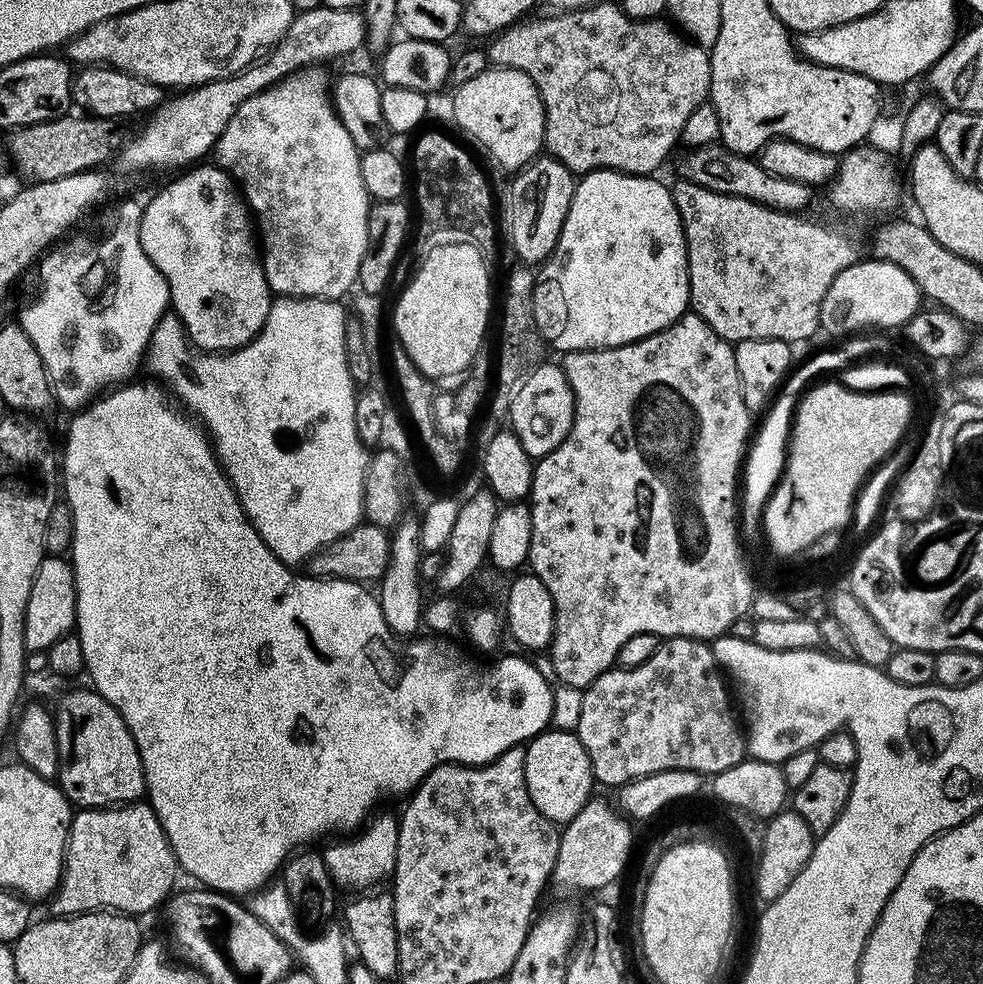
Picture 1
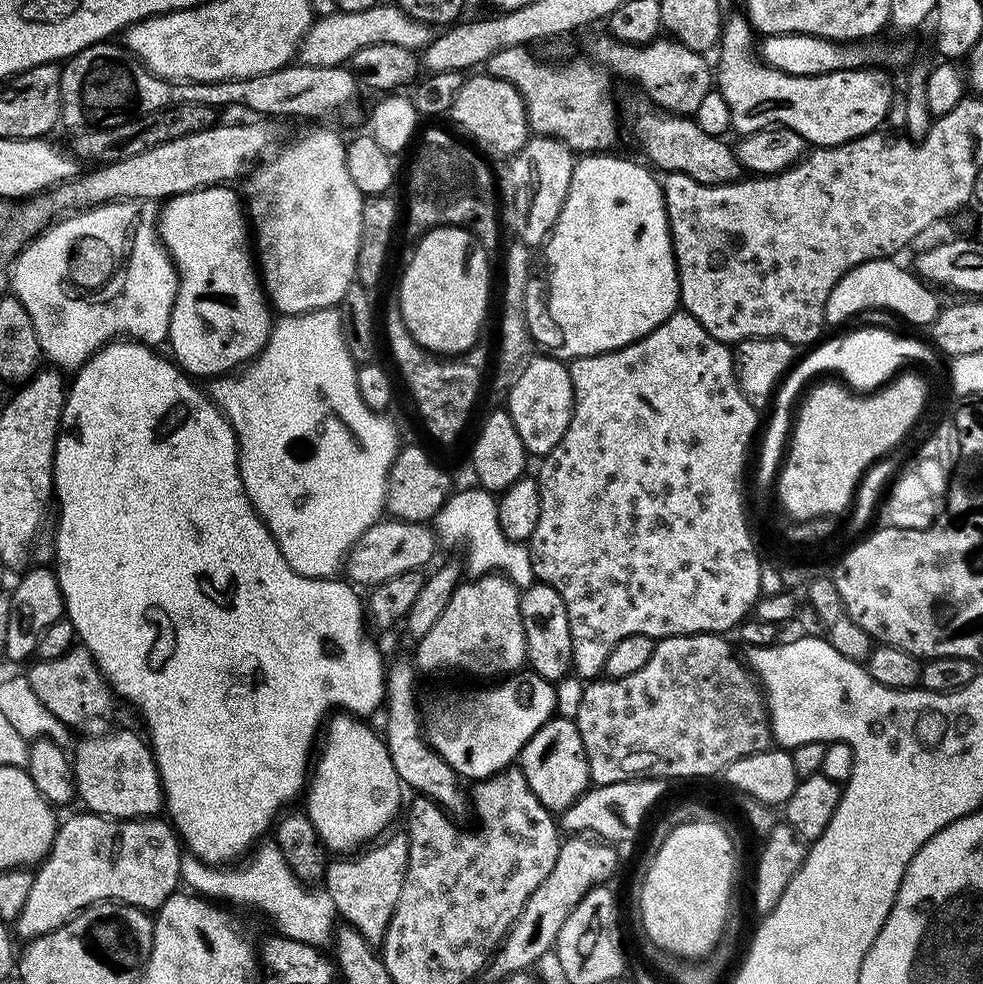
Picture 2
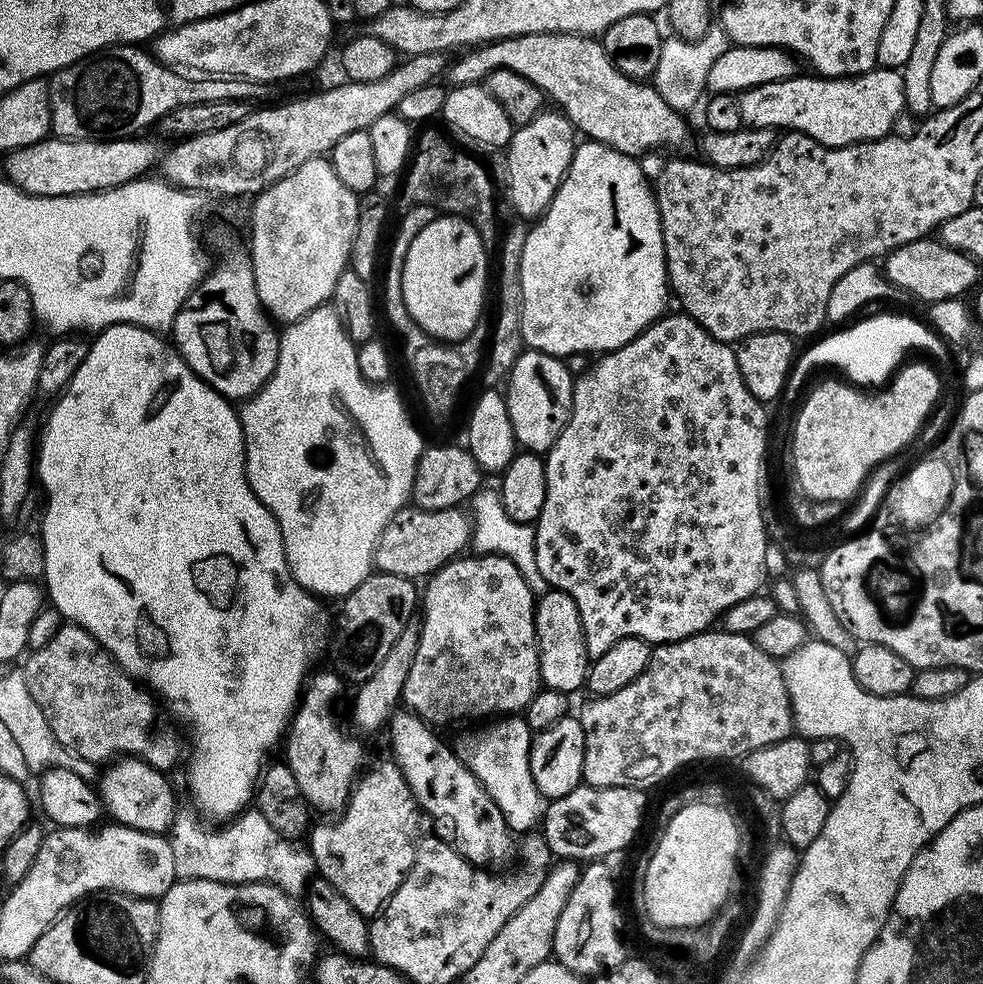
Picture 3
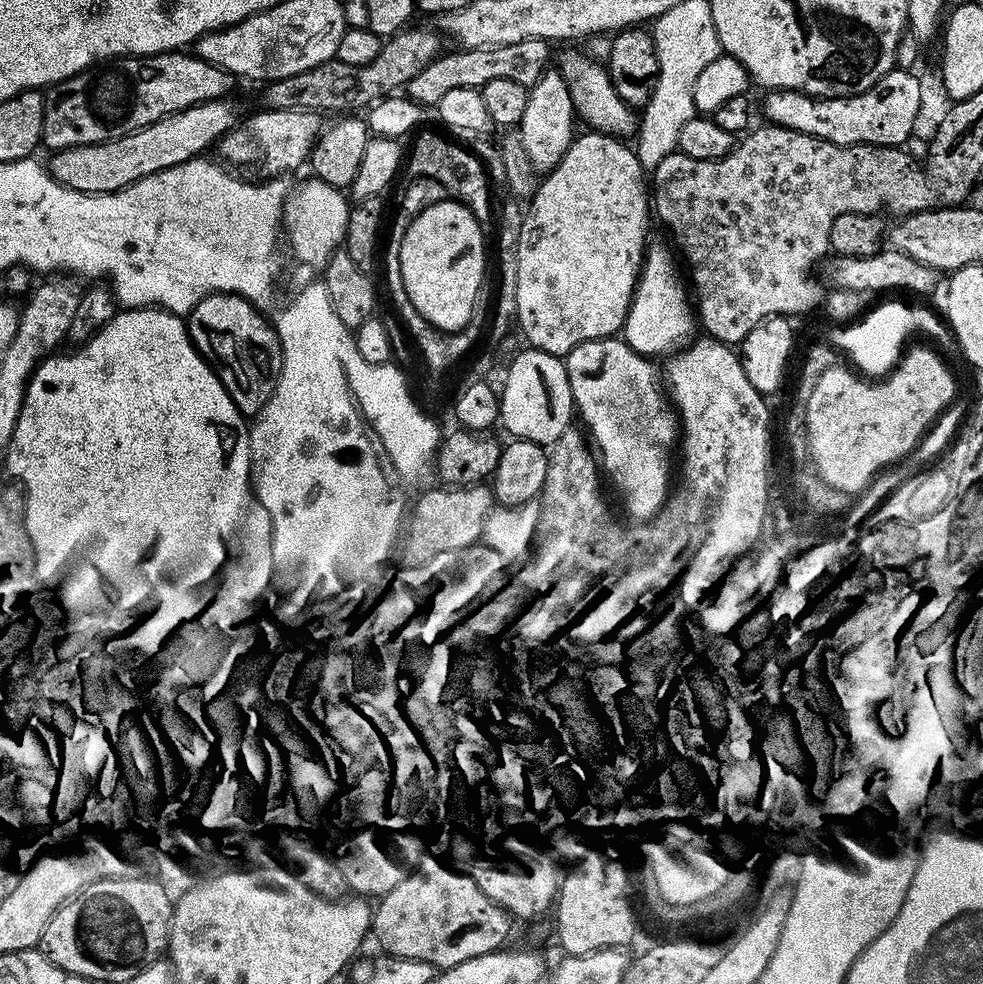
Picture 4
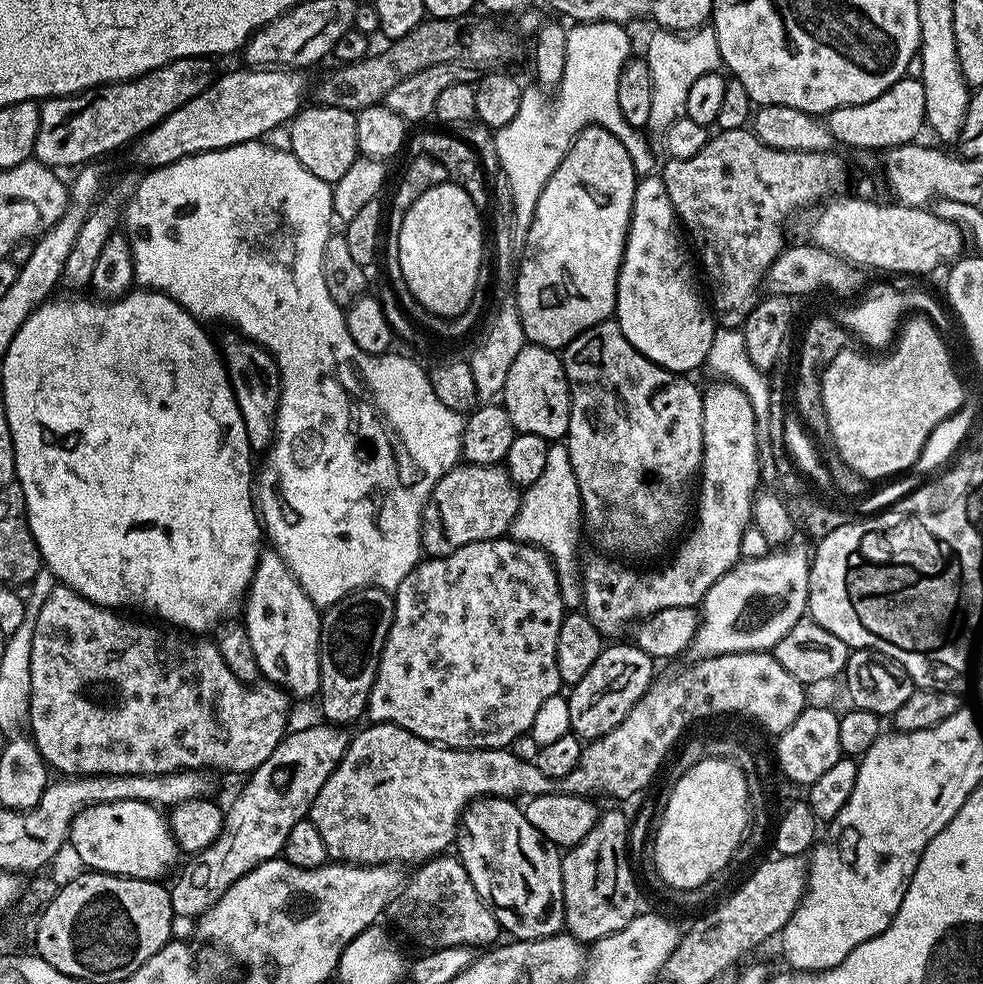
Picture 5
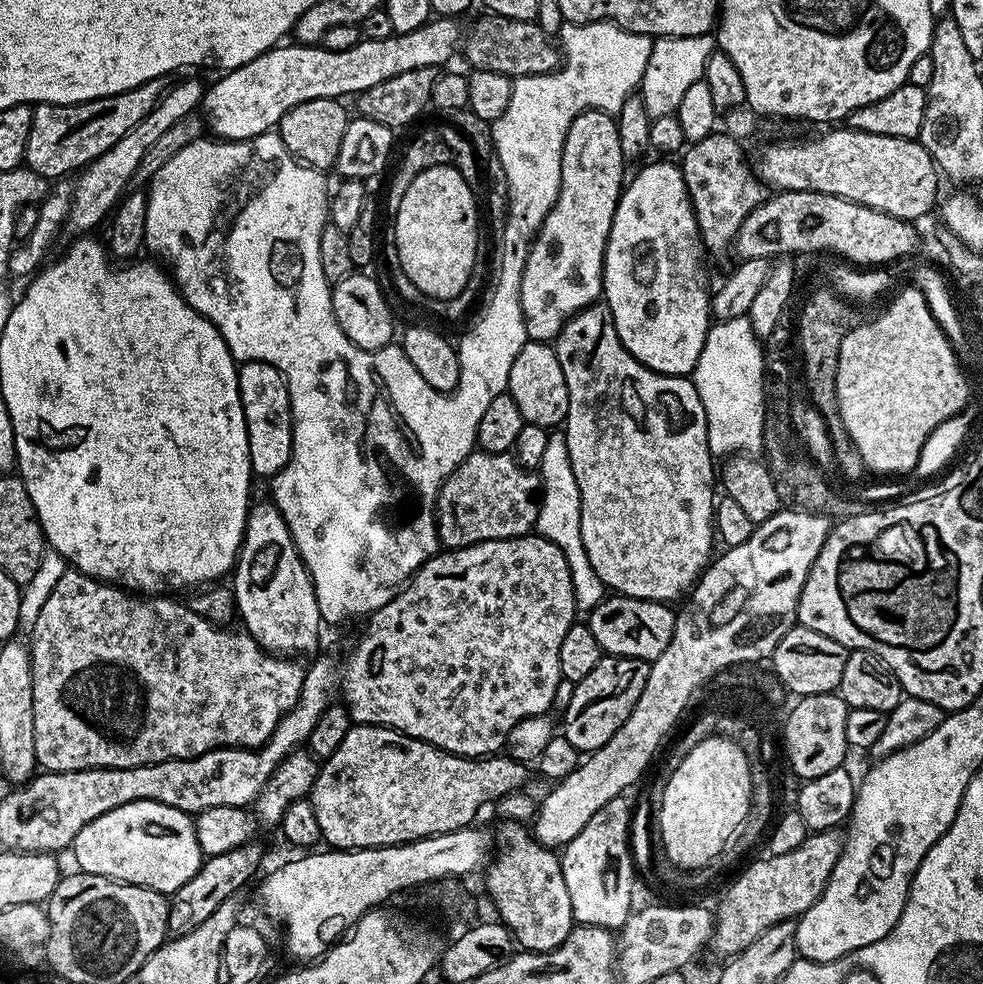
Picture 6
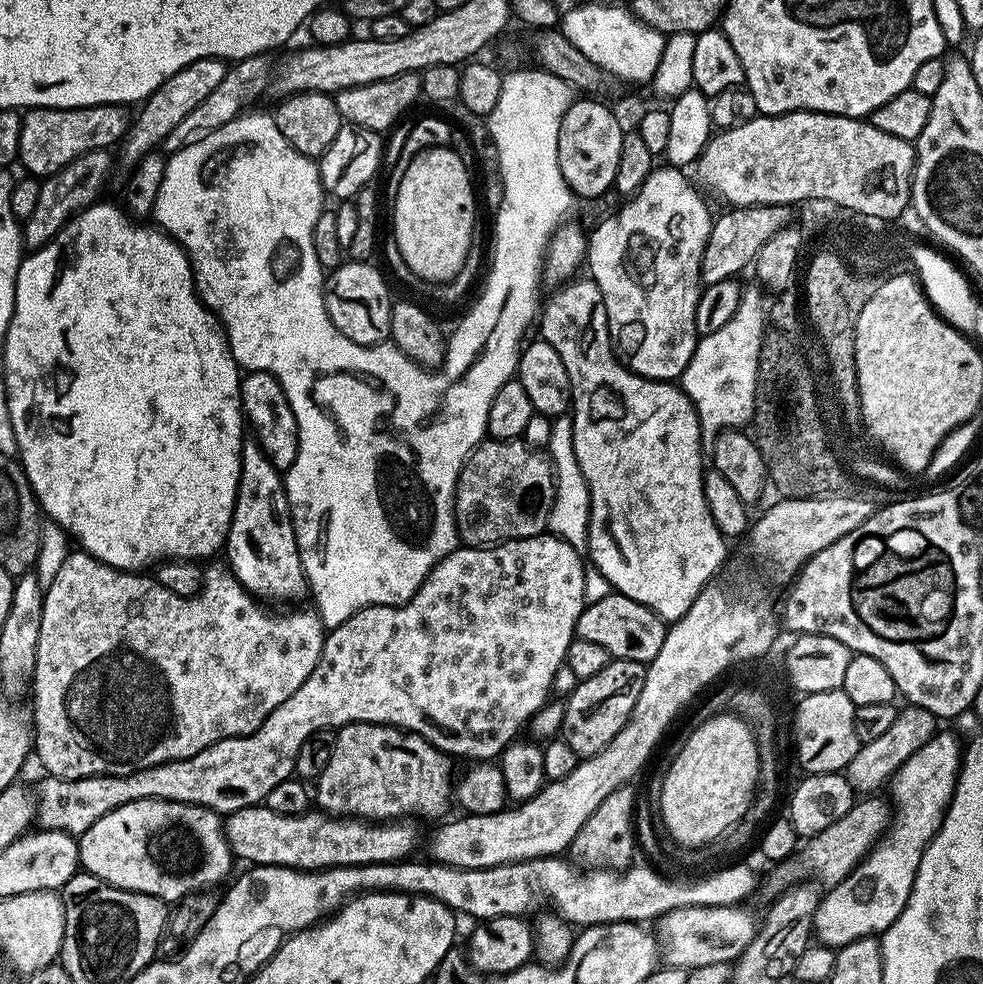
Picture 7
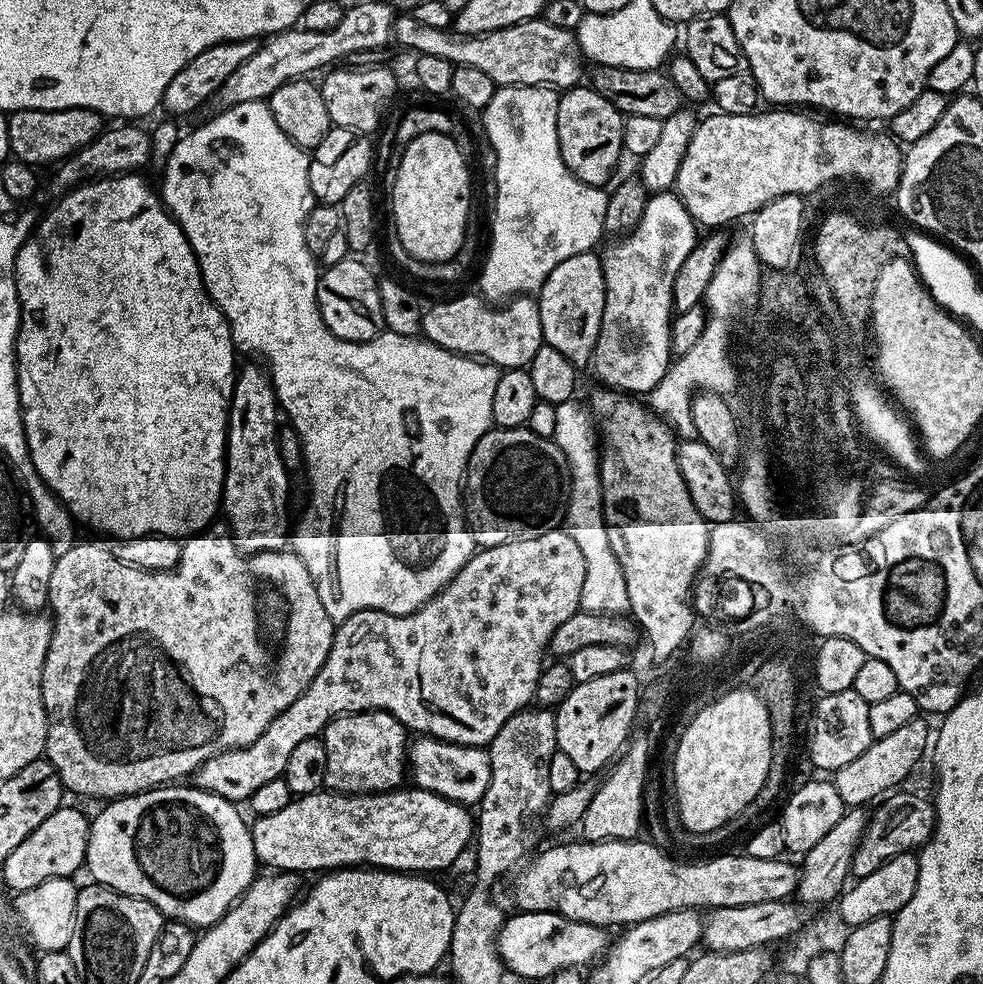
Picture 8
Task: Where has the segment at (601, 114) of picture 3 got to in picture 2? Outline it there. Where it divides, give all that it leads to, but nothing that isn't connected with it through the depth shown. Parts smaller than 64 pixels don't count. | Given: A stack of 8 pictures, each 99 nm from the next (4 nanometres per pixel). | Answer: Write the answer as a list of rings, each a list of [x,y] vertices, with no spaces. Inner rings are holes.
[[[655,106],[647,107],[637,114],[632,130],[644,151],[643,159],[653,169],[661,168],[664,174],[686,174],[686,178],[694,178],[694,182],[703,184],[732,184],[741,179],[740,163],[733,145],[727,144],[727,139],[706,134],[706,130],[702,130],[702,126],[698,126],[695,119],[687,115],[665,112]]]

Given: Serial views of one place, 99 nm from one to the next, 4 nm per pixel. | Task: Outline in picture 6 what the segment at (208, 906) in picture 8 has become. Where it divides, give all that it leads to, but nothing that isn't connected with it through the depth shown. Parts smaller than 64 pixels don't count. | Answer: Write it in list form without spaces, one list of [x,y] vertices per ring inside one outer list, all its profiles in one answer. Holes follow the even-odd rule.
[[[135,800],[126,806],[118,806],[82,826],[74,838],[70,855],[76,859],[75,867],[81,872],[95,876],[109,876],[112,880],[121,880],[124,884],[137,884],[143,888],[152,888],[156,892],[171,894],[177,892],[194,874],[198,874],[202,863],[202,853],[198,846],[195,819],[189,813],[162,802]]]

